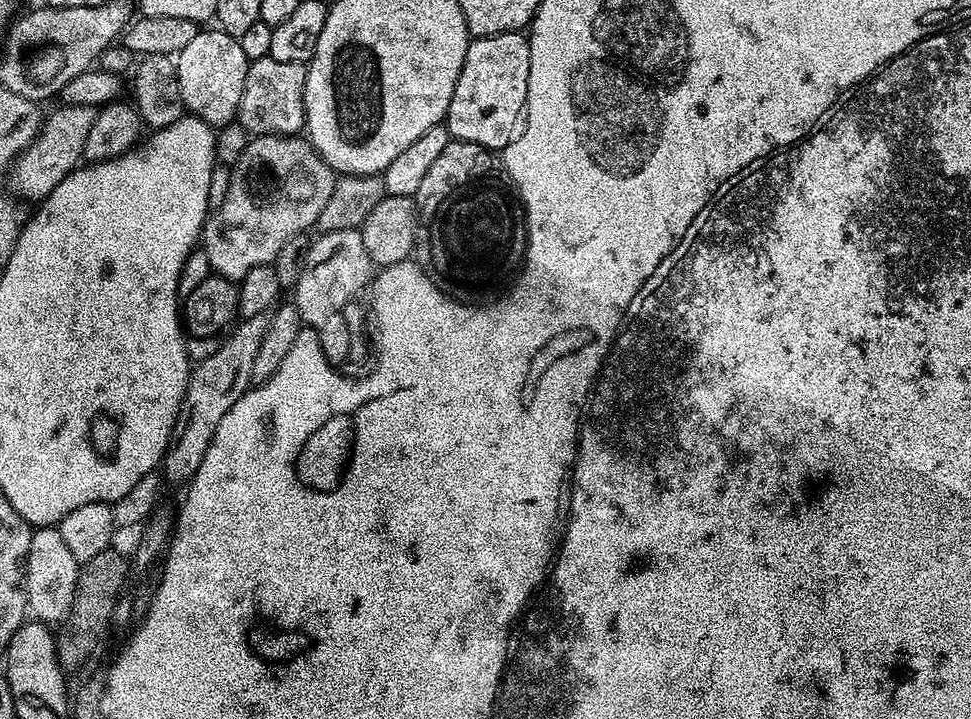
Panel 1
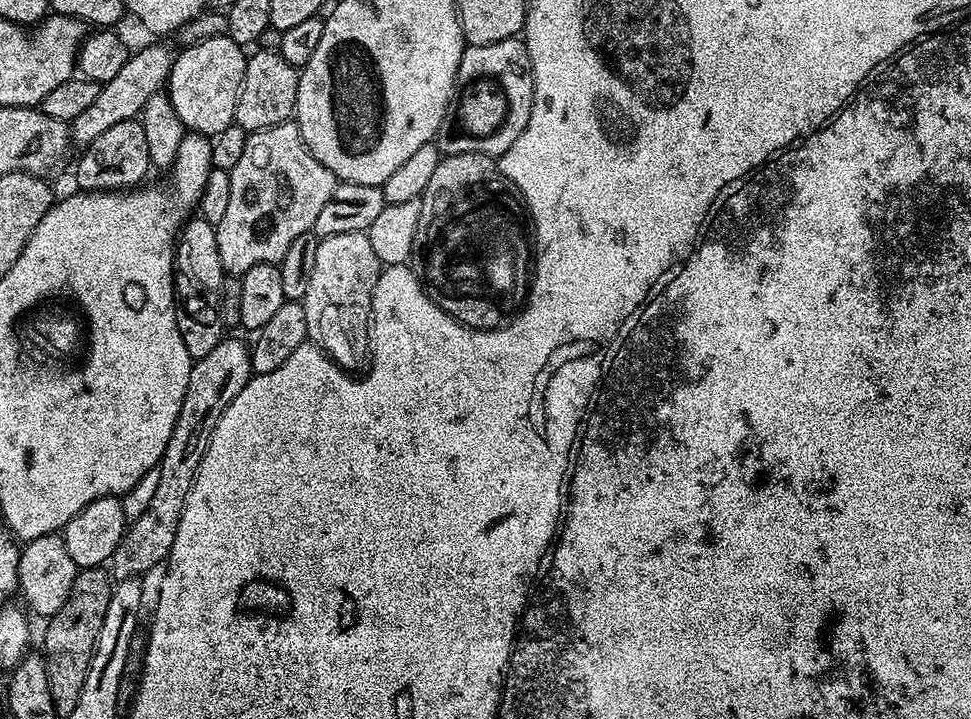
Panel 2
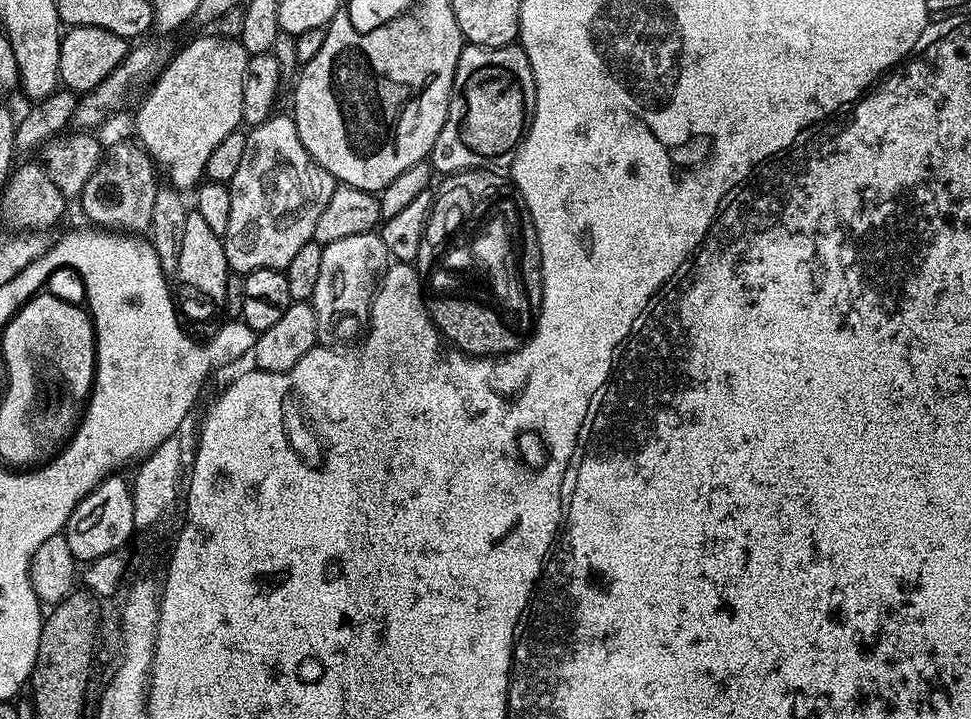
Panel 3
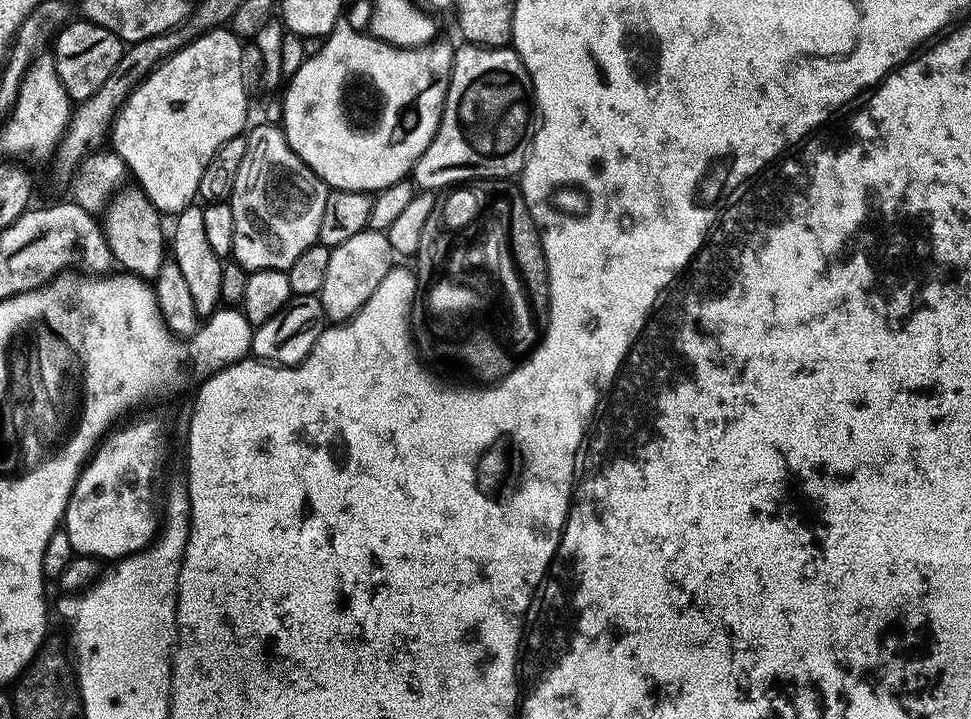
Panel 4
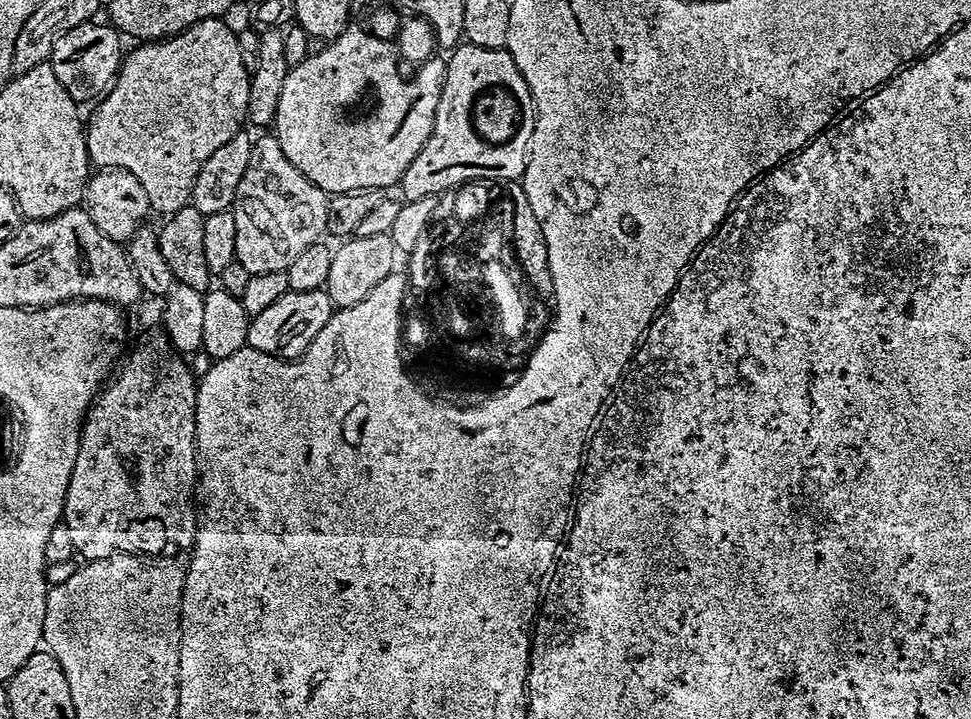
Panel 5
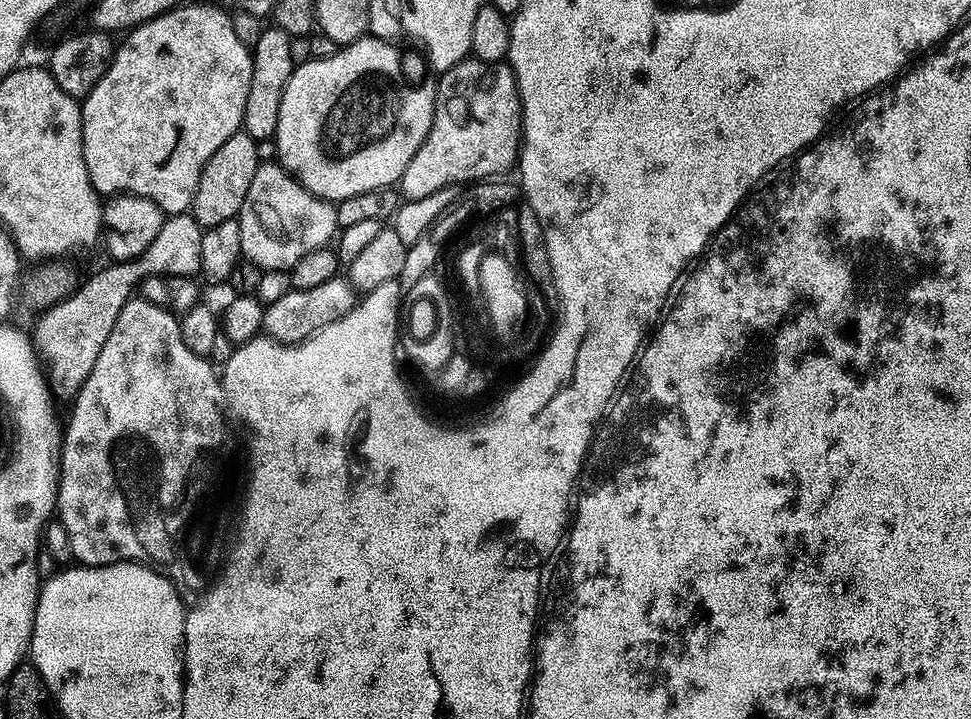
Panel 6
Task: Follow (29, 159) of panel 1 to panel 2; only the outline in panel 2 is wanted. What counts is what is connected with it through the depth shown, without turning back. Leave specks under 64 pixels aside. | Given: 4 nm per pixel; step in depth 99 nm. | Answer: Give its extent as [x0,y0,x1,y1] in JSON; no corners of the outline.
[70,44,174,146]

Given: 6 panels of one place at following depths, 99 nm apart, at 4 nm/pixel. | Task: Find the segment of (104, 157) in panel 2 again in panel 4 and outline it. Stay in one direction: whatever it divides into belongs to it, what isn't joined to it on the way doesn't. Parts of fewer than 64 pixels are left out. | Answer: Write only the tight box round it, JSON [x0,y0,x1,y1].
[102,186,166,281]

